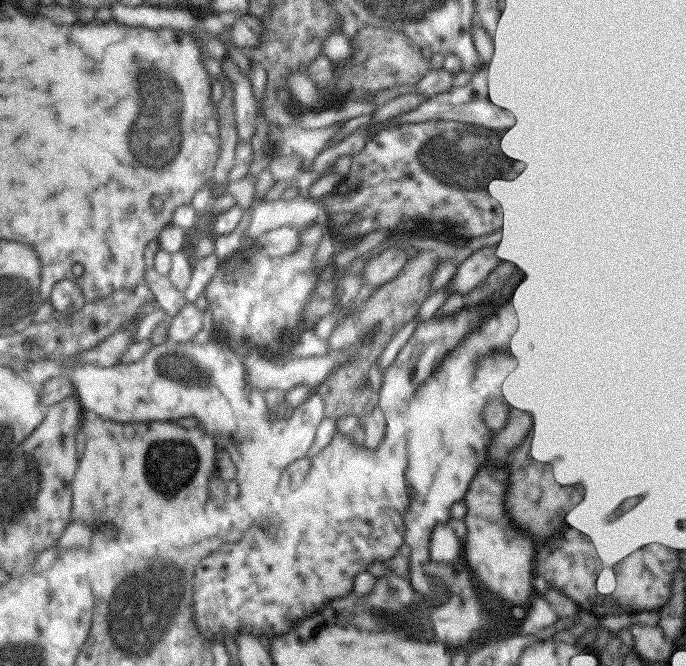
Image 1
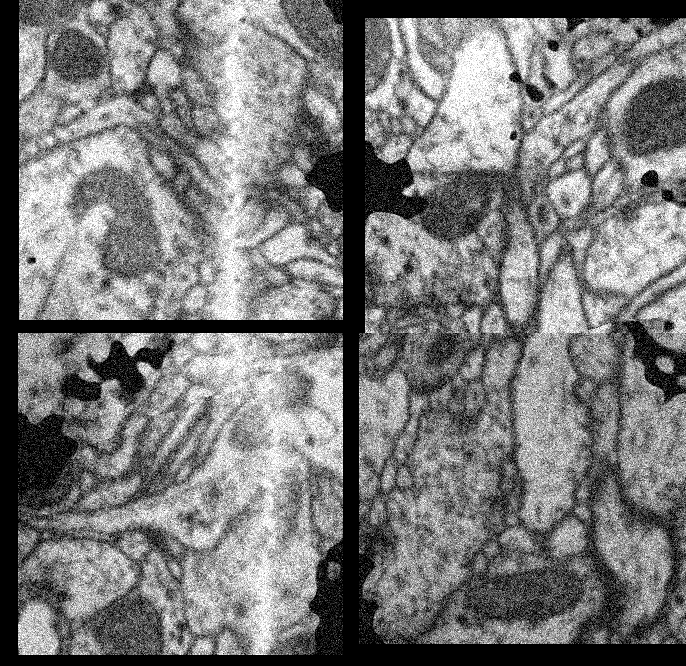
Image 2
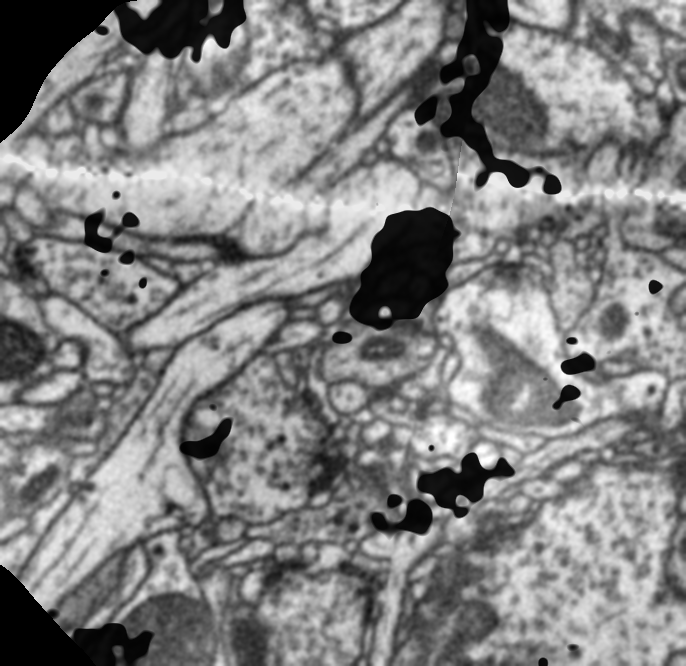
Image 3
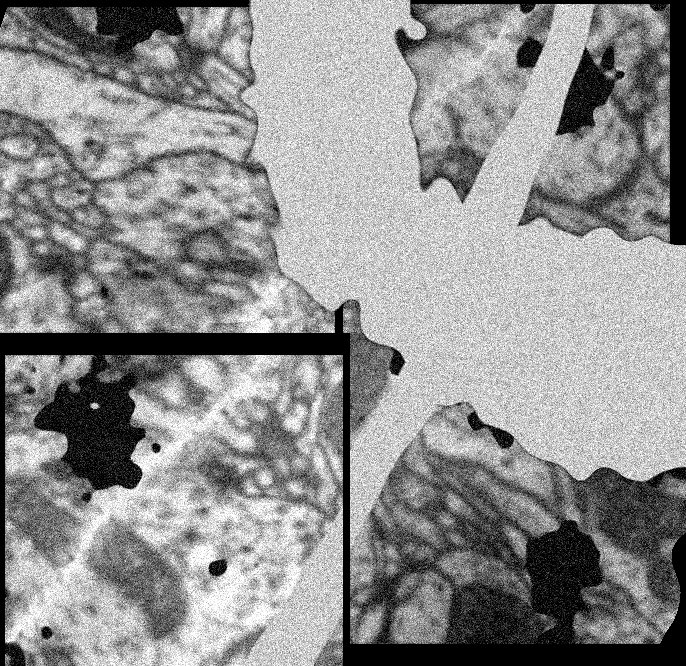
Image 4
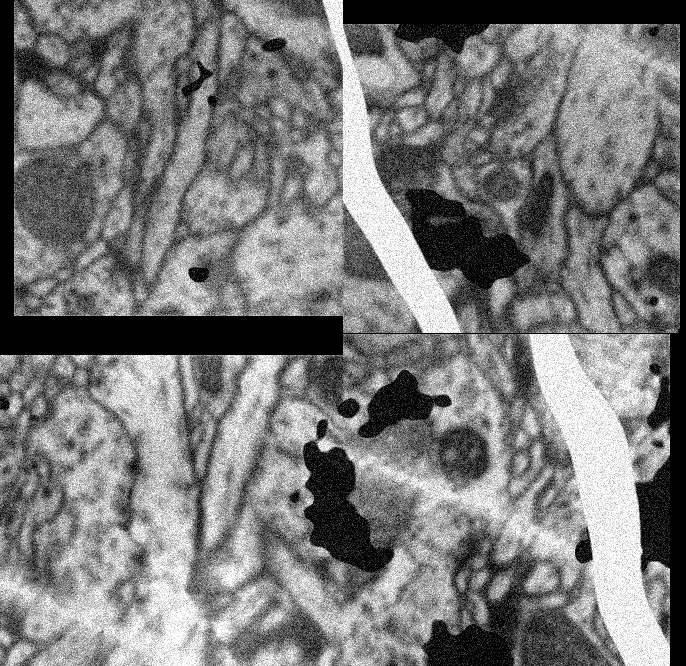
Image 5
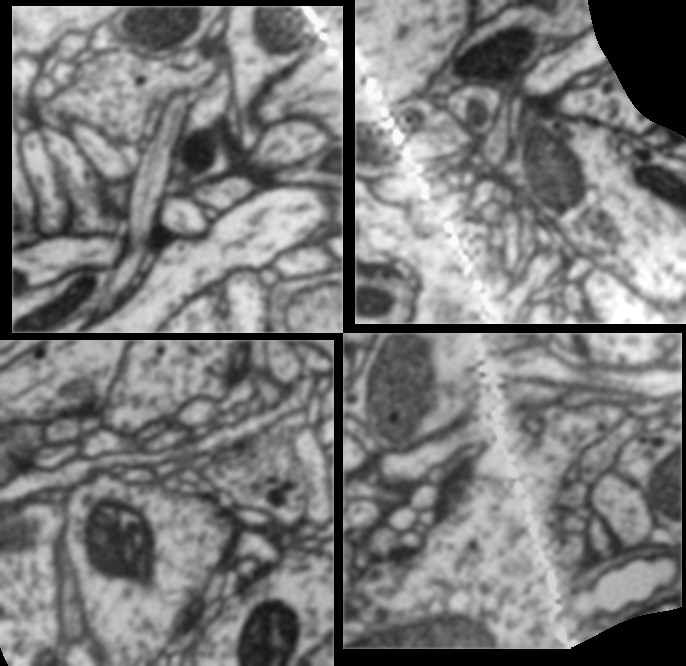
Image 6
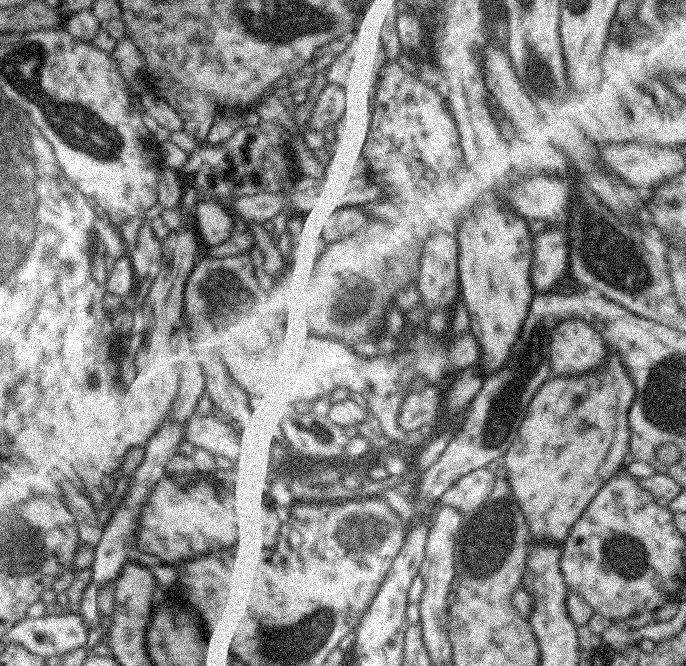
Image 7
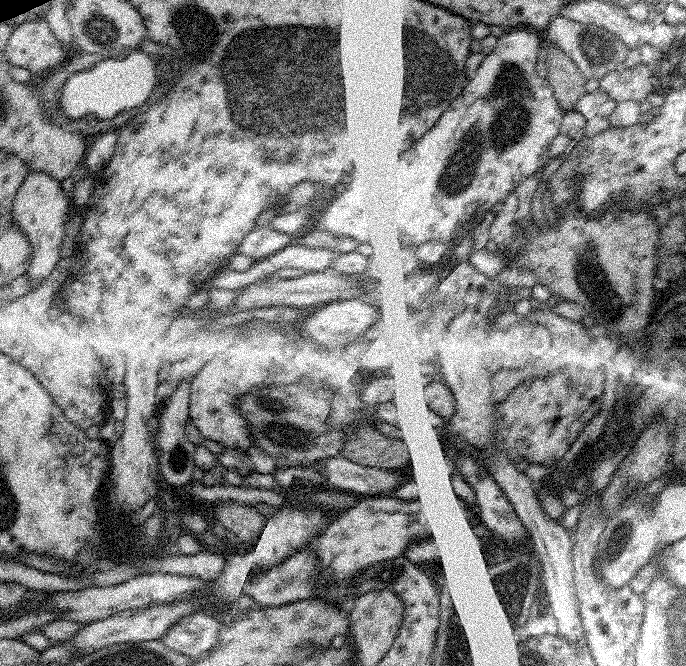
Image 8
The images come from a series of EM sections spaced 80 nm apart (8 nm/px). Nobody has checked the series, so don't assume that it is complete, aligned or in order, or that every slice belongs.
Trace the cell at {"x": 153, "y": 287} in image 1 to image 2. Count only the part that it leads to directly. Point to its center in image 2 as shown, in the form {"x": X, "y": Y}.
{"x": 208, "y": 369}

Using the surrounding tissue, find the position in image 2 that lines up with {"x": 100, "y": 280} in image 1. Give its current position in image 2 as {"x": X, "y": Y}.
{"x": 108, "y": 418}

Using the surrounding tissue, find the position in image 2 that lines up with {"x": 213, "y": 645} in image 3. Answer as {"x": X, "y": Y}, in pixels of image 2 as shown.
{"x": 313, "y": 45}

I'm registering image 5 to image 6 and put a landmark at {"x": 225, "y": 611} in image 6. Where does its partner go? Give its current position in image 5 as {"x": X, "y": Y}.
{"x": 509, "y": 428}

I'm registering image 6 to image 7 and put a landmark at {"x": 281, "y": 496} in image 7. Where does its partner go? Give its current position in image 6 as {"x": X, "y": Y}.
{"x": 566, "y": 275}

